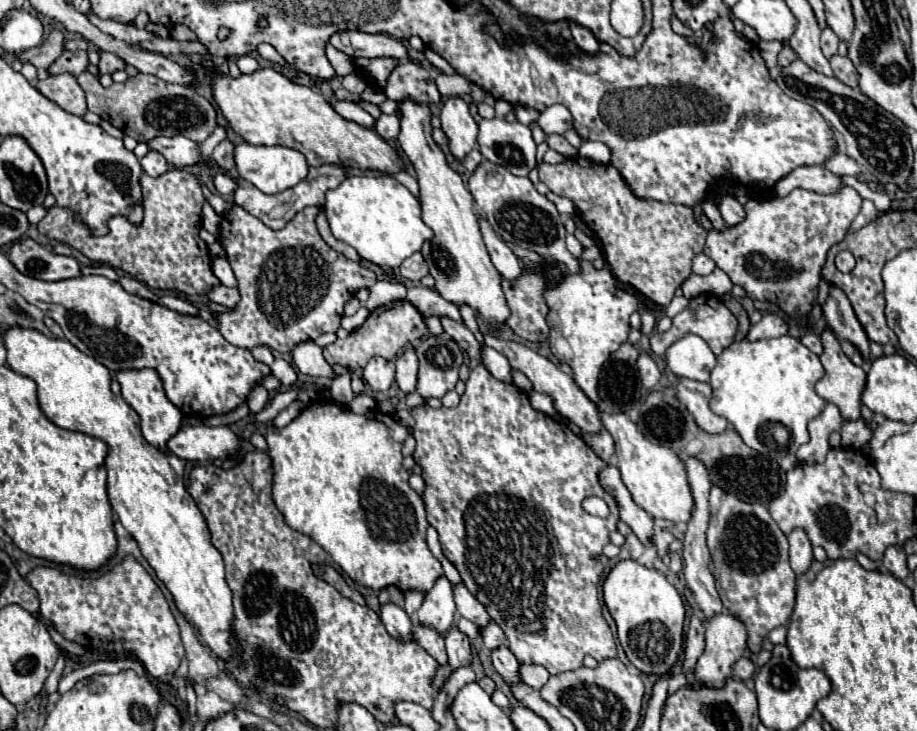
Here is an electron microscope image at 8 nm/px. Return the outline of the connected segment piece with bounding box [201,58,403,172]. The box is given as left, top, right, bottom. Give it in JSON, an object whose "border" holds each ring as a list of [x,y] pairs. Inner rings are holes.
{"border":[[[201,60],[201,68],[211,78],[213,98],[227,120],[227,128],[237,132],[247,144],[255,146],[287,146],[299,150],[309,166],[345,164],[351,168],[373,168],[381,172],[403,170],[399,154],[375,130],[363,128],[345,120],[335,108],[309,86],[295,84],[273,68],[259,68],[253,74],[239,74],[237,78],[223,74],[213,60]]]}

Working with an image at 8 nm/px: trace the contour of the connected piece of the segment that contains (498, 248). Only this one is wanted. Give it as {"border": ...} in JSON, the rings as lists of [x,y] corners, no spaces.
{"border":[[[479,216],[479,228],[481,228],[483,242],[487,246],[493,266],[501,272],[503,278],[507,278],[507,280],[517,278],[521,274],[521,264],[519,264],[519,258],[507,246],[507,242],[491,228],[491,224],[485,216]]]}

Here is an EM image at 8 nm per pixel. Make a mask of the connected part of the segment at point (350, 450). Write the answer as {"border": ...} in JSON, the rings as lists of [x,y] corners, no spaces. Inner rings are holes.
{"border":[[[317,400],[313,402],[313,406],[307,406],[305,410],[301,410],[301,414],[291,420],[291,424],[287,424],[285,428],[275,428],[275,426],[269,426],[267,432],[265,432],[265,438],[267,438],[267,456],[271,458],[271,470],[273,470],[273,500],[279,508],[279,512],[285,516],[285,522],[295,528],[297,532],[303,532],[307,536],[311,536],[325,552],[331,554],[331,558],[357,582],[357,584],[363,584],[367,588],[373,588],[373,590],[381,590],[385,586],[397,586],[401,588],[403,592],[409,590],[409,588],[415,588],[415,590],[423,590],[427,592],[435,580],[443,574],[443,568],[439,564],[439,560],[431,554],[431,550],[427,548],[427,542],[425,542],[425,530],[427,530],[427,518],[425,518],[425,508],[423,508],[423,500],[421,496],[409,486],[407,478],[405,478],[405,468],[403,468],[403,456],[401,456],[401,446],[407,438],[409,430],[397,422],[393,416],[387,416],[383,412],[369,412],[369,414],[353,414],[349,410],[345,410],[339,402],[333,402],[333,400]]]}

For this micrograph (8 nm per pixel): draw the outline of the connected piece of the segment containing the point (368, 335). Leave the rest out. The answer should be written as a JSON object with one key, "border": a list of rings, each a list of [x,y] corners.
{"border":[[[397,300],[387,306],[381,306],[369,314],[365,324],[357,330],[353,330],[345,340],[337,340],[331,346],[323,348],[323,356],[331,366],[341,364],[345,368],[357,370],[363,368],[369,358],[373,356],[383,356],[387,360],[395,360],[395,356],[401,352],[401,348],[407,342],[413,342],[417,338],[429,336],[429,328],[421,316],[421,312],[407,300]]]}

